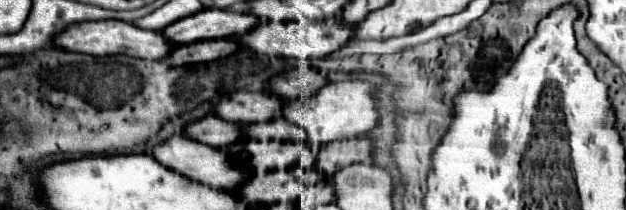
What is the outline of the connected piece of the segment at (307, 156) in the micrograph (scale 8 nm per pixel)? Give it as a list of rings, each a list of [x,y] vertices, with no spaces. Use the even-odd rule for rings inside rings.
[[[301,144],[301,156],[297,158],[297,164],[305,166],[305,168],[313,168],[315,164],[315,154],[311,152],[311,148],[307,144]]]

